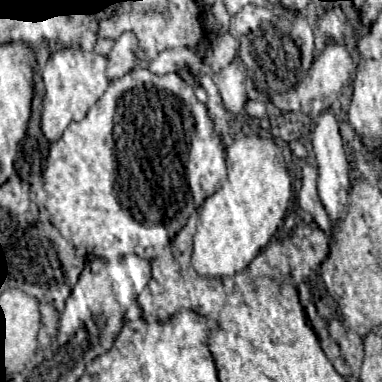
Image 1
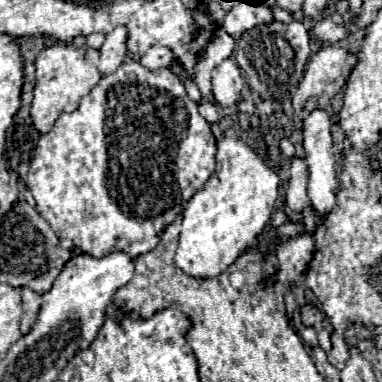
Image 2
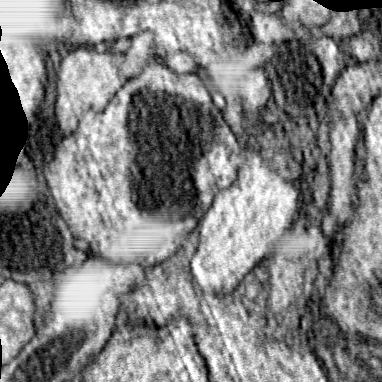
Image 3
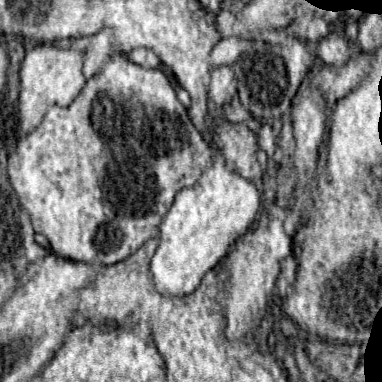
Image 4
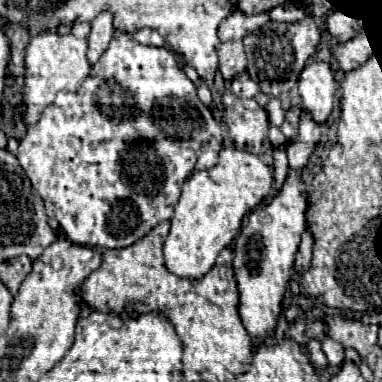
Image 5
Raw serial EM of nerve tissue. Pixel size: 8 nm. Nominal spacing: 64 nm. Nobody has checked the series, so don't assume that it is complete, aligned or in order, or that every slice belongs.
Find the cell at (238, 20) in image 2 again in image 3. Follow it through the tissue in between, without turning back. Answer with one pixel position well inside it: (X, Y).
(272, 30)

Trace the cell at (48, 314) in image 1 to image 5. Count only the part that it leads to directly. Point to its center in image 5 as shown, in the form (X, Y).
(12, 272)

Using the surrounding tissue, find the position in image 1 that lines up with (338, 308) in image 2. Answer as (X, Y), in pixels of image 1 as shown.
(354, 306)

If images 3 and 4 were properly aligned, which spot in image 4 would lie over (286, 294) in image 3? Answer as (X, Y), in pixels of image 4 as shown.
(247, 294)

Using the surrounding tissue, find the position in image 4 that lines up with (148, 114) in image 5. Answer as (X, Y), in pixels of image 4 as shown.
(139, 133)

